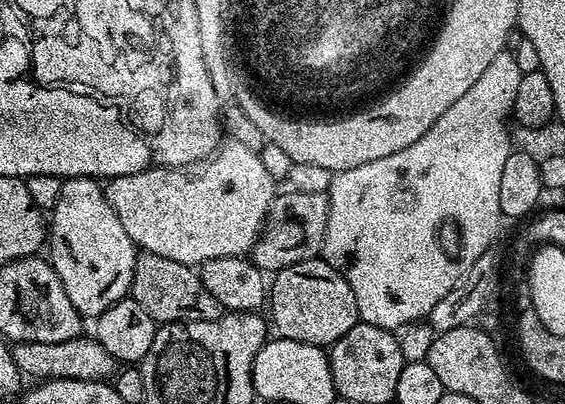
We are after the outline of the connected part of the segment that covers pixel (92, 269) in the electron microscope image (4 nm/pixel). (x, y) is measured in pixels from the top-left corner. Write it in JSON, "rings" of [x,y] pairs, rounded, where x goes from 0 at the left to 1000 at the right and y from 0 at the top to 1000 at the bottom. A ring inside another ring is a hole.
{"rings":[[[117,441],[83,559],[85,646],[94,651],[126,752],[152,790],[170,790],[235,715],[235,666],[246,619],[225,584],[204,515],[168,441]]]}

